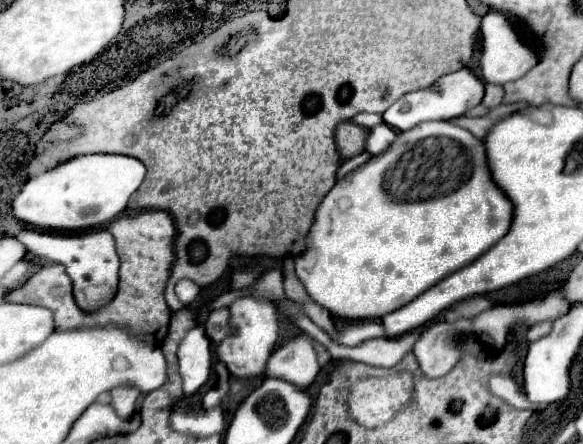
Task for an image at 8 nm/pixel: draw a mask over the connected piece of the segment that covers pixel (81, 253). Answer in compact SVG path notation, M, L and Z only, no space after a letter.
M22 229L16 235L18 241L26 245L26 249L38 257L50 259L54 263L62 263L74 281L74 299L84 311L94 311L102 305L106 305L116 295L118 285L118 253L116 253L116 241L112 239L112 233L108 229L84 233L84 235L52 235L52 233L40 233L32 229Z

